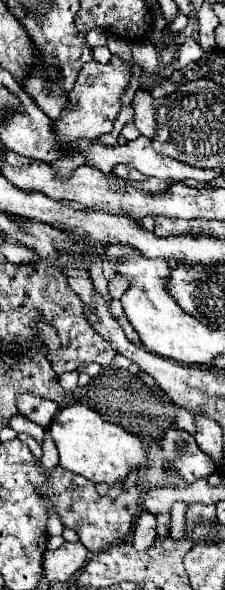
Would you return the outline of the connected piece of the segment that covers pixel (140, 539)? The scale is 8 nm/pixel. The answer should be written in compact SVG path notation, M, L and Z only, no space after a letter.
M141 508L137 526L133 532L133 544L137 546L137 550L145 550L145 546L149 546L149 542L153 542L155 528L157 528L157 516L151 514L147 508Z

